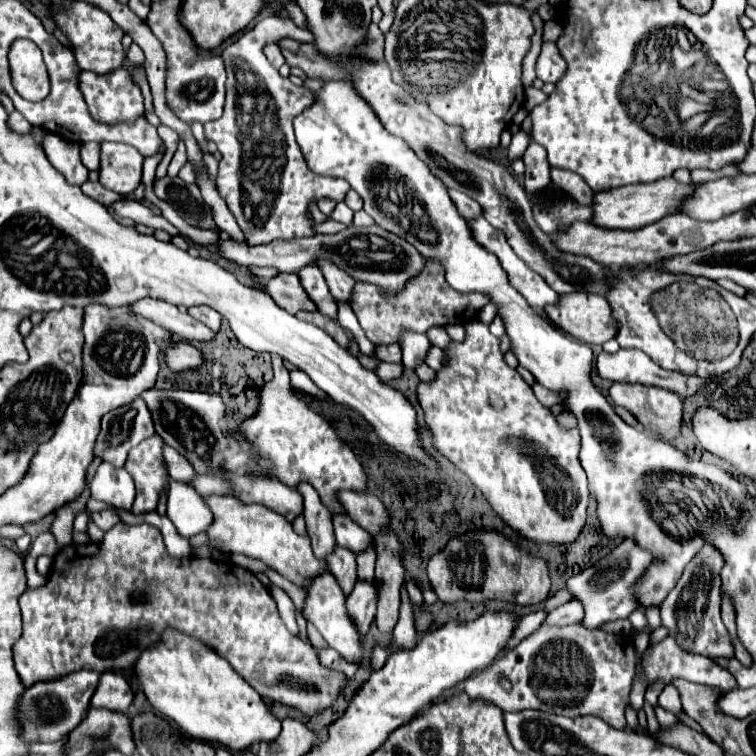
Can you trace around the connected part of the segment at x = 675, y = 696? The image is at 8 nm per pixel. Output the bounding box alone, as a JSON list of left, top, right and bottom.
[660,685,682,713]

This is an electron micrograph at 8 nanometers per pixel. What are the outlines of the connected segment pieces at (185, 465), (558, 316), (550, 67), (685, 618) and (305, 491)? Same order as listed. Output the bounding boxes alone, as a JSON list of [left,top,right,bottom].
[[164,447,196,483],[544,295,616,345],[536,41,566,83],[660,541,734,659],[296,483,336,559]]

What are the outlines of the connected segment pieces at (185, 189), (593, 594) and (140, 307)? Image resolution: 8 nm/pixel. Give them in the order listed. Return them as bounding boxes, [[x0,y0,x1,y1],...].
[[154,177,216,229],[568,539,658,629],[132,299,214,341]]

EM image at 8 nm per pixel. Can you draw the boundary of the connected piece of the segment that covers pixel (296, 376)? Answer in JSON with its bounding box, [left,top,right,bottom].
[289,369,331,401]

